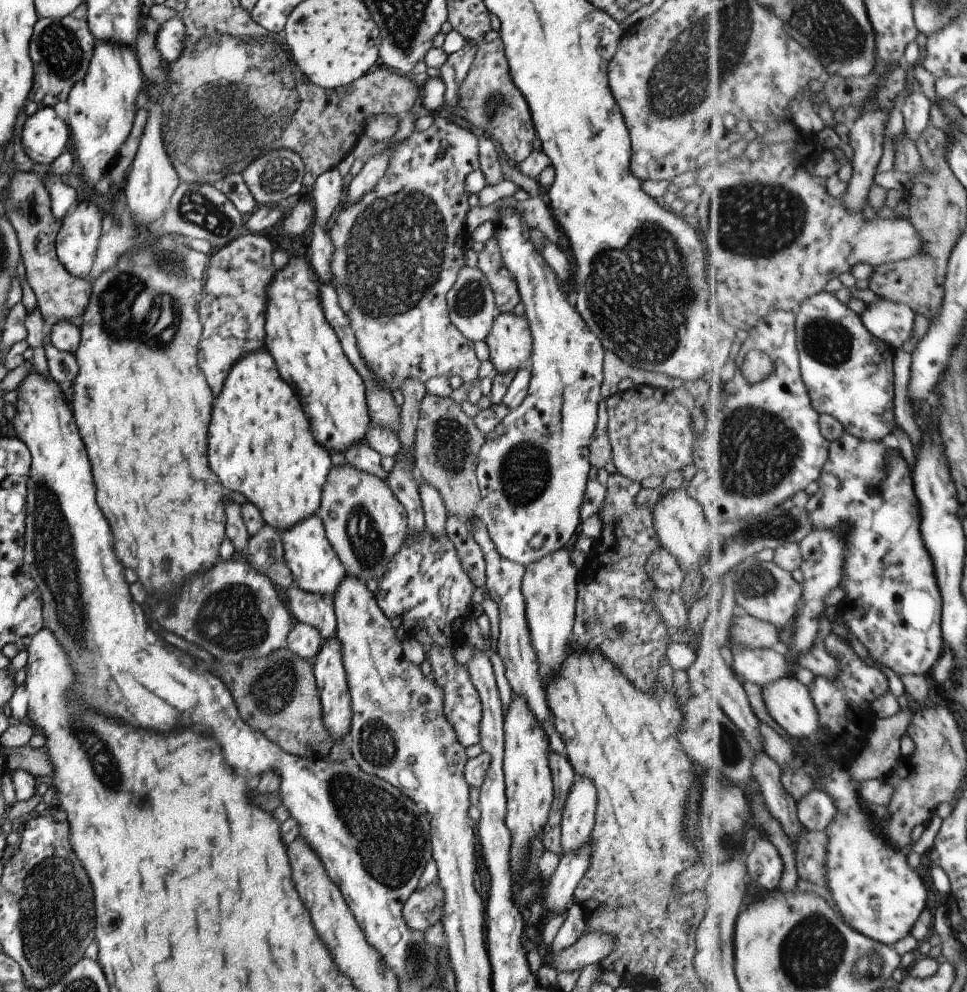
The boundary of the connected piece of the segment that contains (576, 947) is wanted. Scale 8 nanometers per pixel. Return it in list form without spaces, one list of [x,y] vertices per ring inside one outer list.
[[[590,932],[584,934],[573,946],[552,953],[552,961],[559,971],[581,973],[590,964],[598,964],[613,950],[614,938],[609,935]]]

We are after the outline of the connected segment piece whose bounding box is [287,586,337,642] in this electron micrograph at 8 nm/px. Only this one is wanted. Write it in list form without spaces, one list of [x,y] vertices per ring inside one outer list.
[[[296,586],[288,588],[287,594],[290,594],[290,610],[295,622],[315,627],[322,642],[337,637],[337,619],[331,598],[302,591]]]

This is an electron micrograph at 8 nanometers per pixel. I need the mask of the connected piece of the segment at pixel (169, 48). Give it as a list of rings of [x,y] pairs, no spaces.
[[[178,17],[170,18],[158,28],[155,44],[162,58],[173,64],[182,53],[185,40],[185,25]]]

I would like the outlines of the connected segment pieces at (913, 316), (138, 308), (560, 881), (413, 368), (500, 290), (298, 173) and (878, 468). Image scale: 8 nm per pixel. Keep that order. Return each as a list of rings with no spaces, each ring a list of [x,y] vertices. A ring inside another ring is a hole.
[[[881,298],[877,304],[867,305],[866,310],[862,314],[865,326],[880,339],[884,339],[894,350],[901,350],[917,336],[917,313],[906,304],[893,302],[886,298]]]
[[[159,227],[157,229],[149,229],[148,231],[143,231],[142,233],[136,233],[139,236],[139,242],[142,242],[142,250],[138,252],[136,248],[140,248],[140,246],[135,247],[134,249],[126,252],[118,261],[117,264],[110,268],[107,272],[104,272],[103,276],[100,276],[91,286],[91,302],[88,304],[87,310],[85,311],[83,317],[83,324],[80,326],[81,330],[81,340],[78,349],[75,351],[75,358],[80,367],[80,372],[76,379],[73,382],[73,400],[71,401],[71,410],[74,414],[75,424],[78,428],[78,433],[81,440],[84,440],[84,446],[86,446],[86,452],[88,452],[88,458],[90,458],[90,462],[92,462],[92,474],[94,474],[94,482],[96,482],[96,488],[98,488],[98,506],[100,506],[100,510],[102,510],[102,514],[106,516],[106,520],[108,520],[108,524],[110,524],[110,528],[112,528],[112,534],[114,534],[114,552],[116,552],[116,558],[122,562],[122,566],[124,568],[132,568],[134,572],[136,572],[136,576],[138,576],[138,582],[146,588],[146,591],[149,593],[150,588],[152,588],[152,594],[154,596],[168,596],[168,594],[172,594],[172,592],[180,591],[183,588],[183,585],[210,571],[216,564],[220,558],[219,549],[222,541],[224,540],[225,531],[226,531],[226,524],[225,521],[227,520],[227,515],[225,514],[225,505],[222,500],[222,496],[224,494],[223,487],[221,483],[218,482],[218,476],[210,470],[210,466],[208,466],[208,458],[206,458],[206,436],[208,436],[208,424],[211,422],[211,413],[213,410],[213,402],[215,400],[214,396],[212,395],[211,389],[207,384],[205,375],[202,373],[202,370],[197,366],[197,355],[198,355],[198,346],[203,334],[203,325],[200,323],[198,308],[200,300],[203,298],[203,291],[205,286],[205,273],[208,269],[209,258],[210,254],[204,254],[202,252],[197,252],[196,250],[192,250],[187,243],[188,239],[184,238],[184,236],[176,235],[175,233],[166,233],[160,232]]]
[[[591,844],[577,852],[570,852],[560,856],[560,864],[556,872],[545,882],[546,897],[544,904],[546,911],[552,914],[562,914],[572,904],[578,884],[584,879],[591,861]]]
[[[435,113],[434,117],[434,123],[428,130],[424,130],[423,132],[415,130],[403,142],[376,142],[367,135],[363,135],[359,139],[352,152],[355,159],[359,158],[366,161],[387,151],[392,152],[393,157],[390,160],[390,165],[384,177],[373,187],[373,190],[366,192],[357,202],[351,203],[344,200],[328,226],[329,236],[332,245],[335,247],[335,254],[332,256],[330,262],[329,284],[336,290],[339,306],[350,322],[362,361],[388,393],[394,393],[394,391],[400,389],[406,380],[418,380],[420,383],[425,384],[433,377],[443,377],[448,381],[457,377],[463,381],[464,388],[466,388],[472,380],[478,377],[479,367],[481,366],[481,361],[478,360],[475,354],[474,342],[466,339],[450,321],[447,306],[448,292],[456,283],[460,270],[465,266],[465,255],[470,244],[469,235],[466,231],[466,215],[470,206],[468,201],[469,193],[465,190],[465,179],[468,174],[479,168],[478,140],[477,136],[468,130],[468,128],[454,124],[454,122],[444,118],[442,114]]]
[[[494,237],[478,254],[477,268],[488,280],[499,313],[512,313],[521,299],[516,282],[506,269]]]
[[[275,149],[256,159],[241,174],[258,206],[278,206],[301,190],[305,165],[293,151]]]
[[[845,432],[842,438],[832,443],[831,456],[819,484],[819,491],[811,496],[809,503],[806,505],[814,522],[815,530],[838,529],[847,536],[847,540],[849,541],[849,556],[845,580],[842,584],[847,590],[848,595],[838,607],[839,616],[843,618],[844,622],[846,622],[856,637],[868,648],[869,654],[874,660],[902,676],[909,674],[928,676],[930,670],[933,670],[938,665],[946,651],[945,632],[943,628],[945,600],[944,595],[941,594],[941,586],[937,578],[937,568],[934,565],[933,556],[930,555],[929,548],[924,544],[924,536],[920,534],[920,526],[922,526],[920,500],[918,500],[918,496],[914,492],[914,478],[912,478],[912,470],[910,470],[906,458],[901,454],[900,448],[888,448],[884,442],[866,441],[865,439],[857,438]]]

